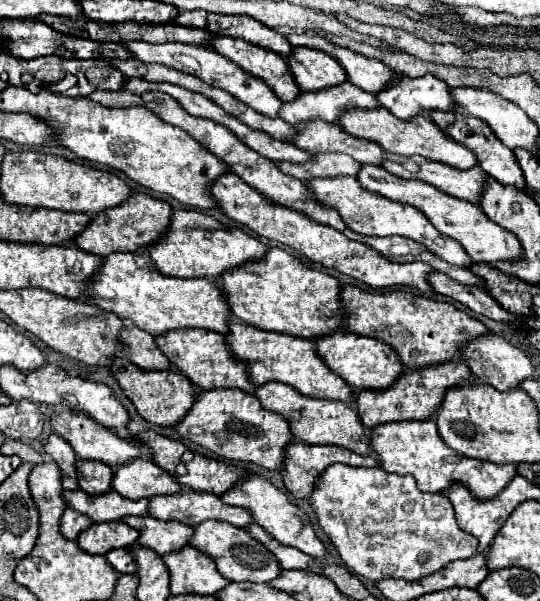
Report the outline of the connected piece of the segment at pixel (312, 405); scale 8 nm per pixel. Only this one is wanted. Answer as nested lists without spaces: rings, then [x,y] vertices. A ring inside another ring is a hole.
[[[269,382],[259,388],[255,388],[255,396],[261,400],[263,408],[281,414],[289,426],[295,438],[307,442],[307,444],[333,444],[341,448],[349,448],[355,454],[369,454],[369,436],[371,430],[361,426],[359,412],[353,404],[343,402],[331,402],[331,400],[315,400],[299,394],[295,388],[281,384],[281,382]]]

